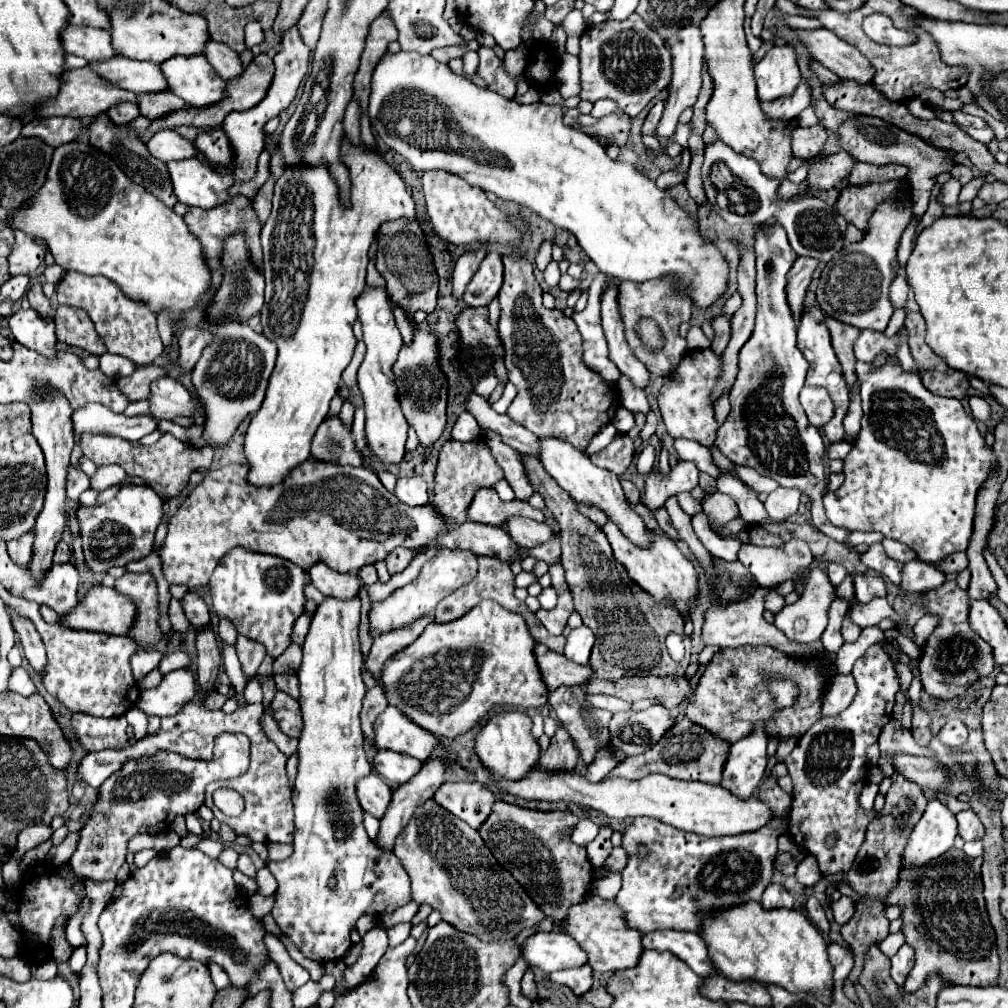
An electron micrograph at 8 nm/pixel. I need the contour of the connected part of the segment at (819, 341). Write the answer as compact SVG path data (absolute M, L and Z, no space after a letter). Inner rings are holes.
M812 307L808 311L804 311L802 315L802 321L798 325L798 347L802 351L802 355L808 359L810 367L808 367L808 375L806 375L806 383L808 385L816 385L816 387L824 387L832 401L834 401L834 416L824 427L822 427L822 433L828 441L842 441L842 439L848 439L846 437L846 431L844 431L844 425L842 425L842 419L848 411L849 405L849 391L846 387L846 381L844 381L844 375L842 375L842 367L840 367L840 361L836 359L836 353L830 345L830 333L828 333L828 327L826 327L826 321L824 321L824 313L818 309L818 307Z

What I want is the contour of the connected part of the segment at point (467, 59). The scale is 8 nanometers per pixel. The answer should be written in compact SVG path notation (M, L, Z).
M466 51L466 55L464 55L462 61L464 61L464 73L474 75L476 67L478 67L478 53L476 51Z

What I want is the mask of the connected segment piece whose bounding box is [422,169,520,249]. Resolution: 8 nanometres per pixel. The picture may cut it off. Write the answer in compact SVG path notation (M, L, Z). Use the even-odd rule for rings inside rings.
M440 169L426 171L422 185L430 221L444 241L454 245L468 245L470 241L508 241L514 245L514 249L518 247L514 239L520 237L520 233L506 221L506 215L486 199L486 193L480 187L468 185L458 175Z

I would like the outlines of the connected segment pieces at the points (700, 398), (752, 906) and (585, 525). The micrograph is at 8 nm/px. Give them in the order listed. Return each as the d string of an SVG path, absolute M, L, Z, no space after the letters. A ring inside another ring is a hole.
M712 349L690 351L686 353L680 367L662 381L658 393L658 409L666 423L666 431L670 437L686 437L694 439L702 445L712 445L716 439L718 423L714 419L714 409L710 403L710 391L716 385L720 375L720 357L712 353Z
M752 901L708 915L702 931L704 933L700 933L700 937L708 945L710 959L722 971L722 975L726 975L712 975L704 981L700 993L706 999L726 1003L738 1001L752 1007L772 1007L772 997L764 987L766 983L772 983L790 993L802 991L816 995L816 999L822 1003L832 1001L832 965L826 953L828 943L804 913L794 909L764 911L760 903Z
M524 455L524 469L528 471L532 489L544 497L548 511L552 511L560 525L562 567L574 597L574 609L580 613L582 623L596 635L590 655L594 675L608 681L626 675L684 675L690 661L690 637L684 635L684 619L668 607L666 601L660 605L654 603L652 597L628 577L624 567L614 559L606 535L588 517L578 513L574 499L540 467L540 459ZM668 633L678 633L686 639L686 657L682 661L674 661L668 655L664 643Z

